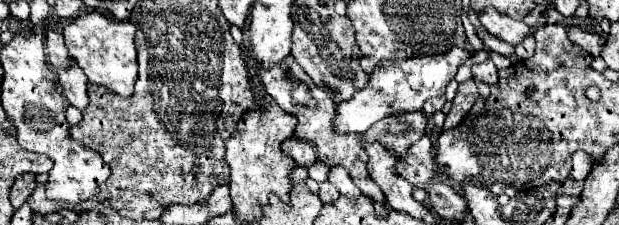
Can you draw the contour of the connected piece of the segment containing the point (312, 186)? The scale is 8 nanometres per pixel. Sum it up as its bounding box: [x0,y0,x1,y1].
[307,180,339,203]

